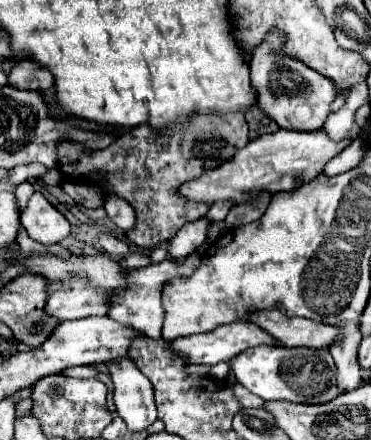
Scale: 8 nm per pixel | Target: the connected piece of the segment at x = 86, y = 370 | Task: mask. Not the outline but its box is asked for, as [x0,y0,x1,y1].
[62,367,98,379]

